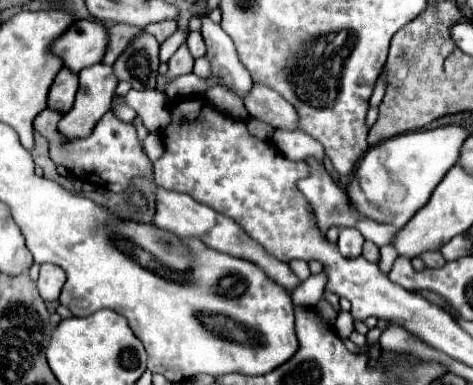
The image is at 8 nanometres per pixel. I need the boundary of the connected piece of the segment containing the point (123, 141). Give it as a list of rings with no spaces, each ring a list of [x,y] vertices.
[[[45,109],[43,113],[39,113],[35,117],[33,127],[47,137],[51,161],[55,165],[63,165],[81,183],[91,183],[95,187],[105,187],[107,191],[119,193],[119,191],[127,189],[127,185],[131,183],[133,177],[145,175],[149,171],[151,161],[141,151],[135,127],[131,123],[125,123],[119,117],[115,117],[113,111],[107,111],[95,125],[93,133],[83,141],[63,141],[63,137],[59,137],[57,125],[62,116],[51,109]]]

